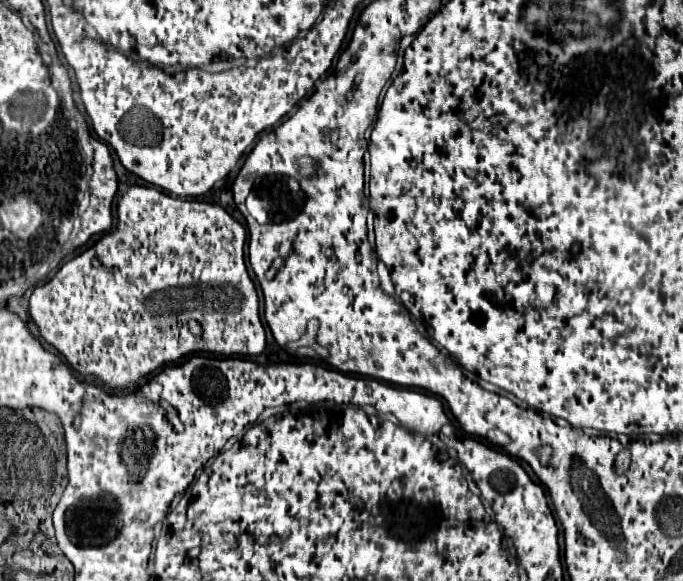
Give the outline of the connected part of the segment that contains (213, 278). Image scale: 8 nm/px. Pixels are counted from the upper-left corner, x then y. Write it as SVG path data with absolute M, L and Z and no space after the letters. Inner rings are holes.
M132 186L118 202L118 224L114 232L102 236L90 250L82 252L74 260L66 262L50 282L44 286L38 286L30 296L30 316L36 322L40 336L46 344L56 348L68 364L80 372L82 376L98 376L102 382L110 384L112 388L122 388L130 382L138 382L150 372L156 372L158 368L166 366L166 362L178 362L180 358L188 356L190 352L204 350L204 352L216 352L222 356L258 356L266 346L264 328L260 322L258 312L258 294L256 288L248 276L246 264L244 264L244 242L246 242L246 230L240 222L236 222L224 208L206 204L206 202L194 202L194 200L182 200L172 198L166 192L160 192L158 188L148 186ZM192 322L198 322L200 328L190 328Z

